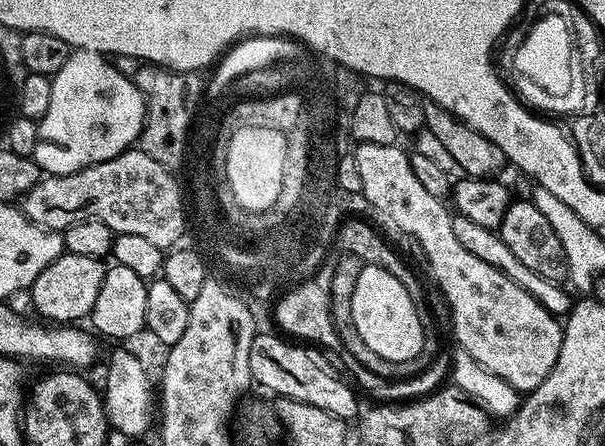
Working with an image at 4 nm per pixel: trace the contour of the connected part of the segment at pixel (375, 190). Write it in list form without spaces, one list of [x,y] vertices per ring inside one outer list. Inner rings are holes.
[[[365,143],[364,145],[356,144],[353,150],[353,156],[357,163],[357,172],[361,175],[361,193],[371,205],[372,210],[376,214],[378,212],[383,217],[388,217],[397,228],[403,233],[408,233],[417,244],[423,248],[423,253],[427,256],[427,261],[431,264],[431,273],[435,276],[435,281],[439,284],[439,289],[443,292],[443,297],[447,300],[447,305],[451,308],[451,325],[455,328],[455,337],[459,340],[459,345],[466,356],[473,358],[477,363],[481,363],[481,367],[485,367],[493,375],[497,375],[501,379],[505,379],[505,383],[509,383],[514,389],[519,390],[520,394],[526,395],[532,389],[536,389],[540,383],[549,375],[549,371],[553,371],[553,363],[557,363],[557,355],[561,351],[561,343],[563,342],[563,325],[560,318],[556,314],[551,313],[545,307],[541,307],[537,303],[537,299],[533,295],[529,295],[529,291],[525,291],[521,287],[517,287],[517,283],[513,283],[513,279],[509,279],[497,267],[489,267],[489,263],[484,263],[482,259],[477,259],[477,255],[473,255],[470,251],[465,251],[465,247],[461,247],[461,243],[453,235],[453,223],[451,222],[452,214],[447,213],[447,209],[440,198],[429,195],[429,191],[425,191],[425,187],[417,179],[417,175],[413,175],[413,167],[411,166],[411,158],[408,150],[403,150],[402,144],[386,145],[385,143]]]

